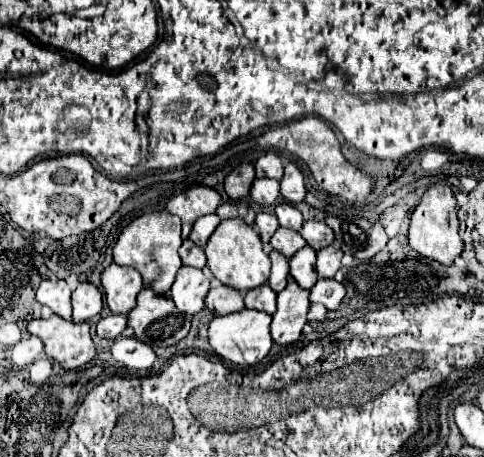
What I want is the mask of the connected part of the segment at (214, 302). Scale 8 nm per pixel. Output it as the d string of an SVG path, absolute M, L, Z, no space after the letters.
M218 286L218 288L212 288L208 292L206 308L214 316L226 316L226 314L232 314L232 312L244 310L244 298L238 290L230 288L230 286Z

